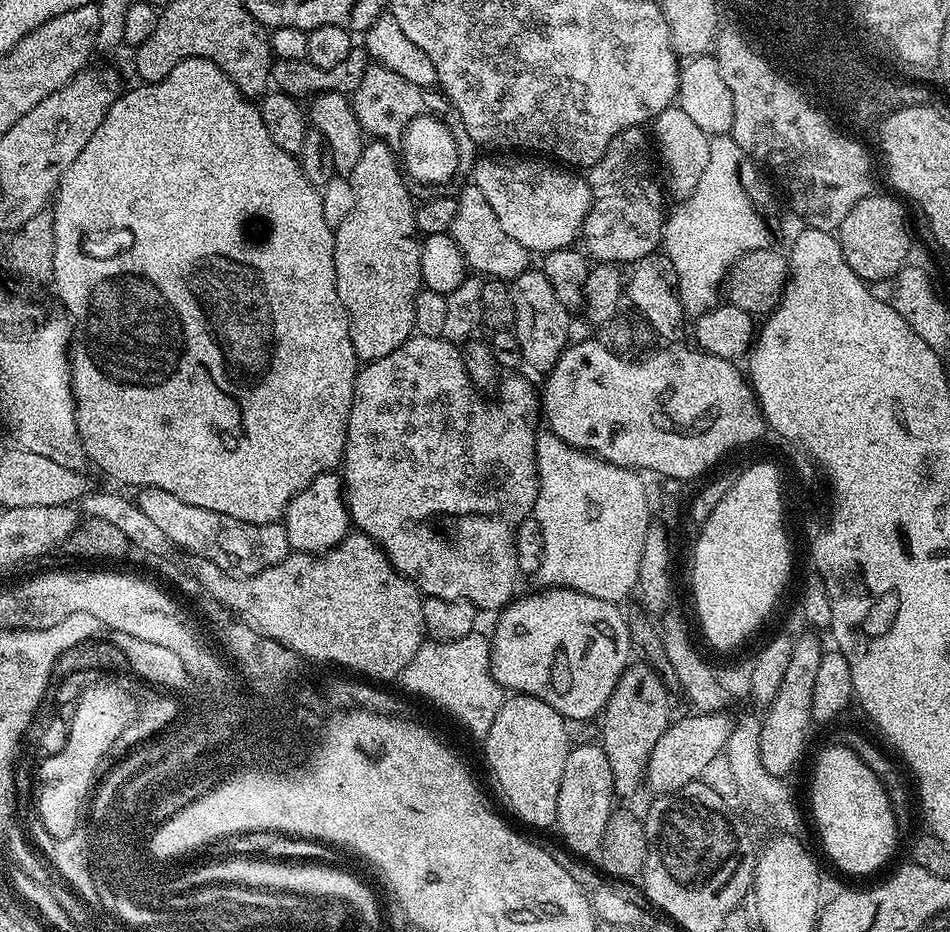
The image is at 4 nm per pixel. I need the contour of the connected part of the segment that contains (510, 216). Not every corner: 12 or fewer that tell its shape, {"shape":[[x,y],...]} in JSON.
{"shape":[[548,158],[480,160],[474,187],[532,254],[575,245],[583,175]]}

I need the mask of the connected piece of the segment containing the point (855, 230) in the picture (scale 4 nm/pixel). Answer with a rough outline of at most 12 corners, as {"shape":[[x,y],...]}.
{"shape":[[895,195],[863,196],[838,229],[850,270],[889,280],[912,240]]}

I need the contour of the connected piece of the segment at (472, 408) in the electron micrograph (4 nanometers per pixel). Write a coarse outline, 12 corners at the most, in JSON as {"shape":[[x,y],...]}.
{"shape":[[460,348],[356,373],[351,523],[424,596],[499,613],[538,396]]}

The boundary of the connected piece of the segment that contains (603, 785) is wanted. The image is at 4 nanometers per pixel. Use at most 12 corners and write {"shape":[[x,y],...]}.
{"shape":[[599,743],[569,751],[555,827],[580,858],[596,854],[614,809]]}

